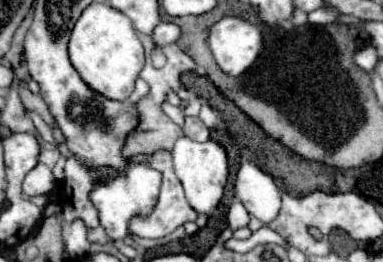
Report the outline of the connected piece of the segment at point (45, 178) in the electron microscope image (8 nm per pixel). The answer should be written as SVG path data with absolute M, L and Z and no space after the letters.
M37 163L25 177L23 181L23 193L27 197L35 197L35 195L45 195L53 189L55 181L51 175L51 169L43 163Z

